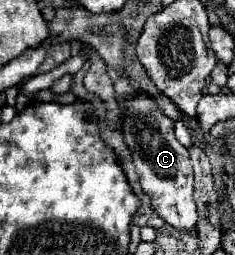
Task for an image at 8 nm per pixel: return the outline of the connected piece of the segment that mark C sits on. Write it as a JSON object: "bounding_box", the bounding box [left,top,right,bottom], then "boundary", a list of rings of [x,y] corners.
{"bounding_box":[122,94,198,232],"boundary":[[[146,94],[132,96],[122,108],[124,114],[124,138],[132,150],[134,166],[140,176],[144,192],[150,194],[154,210],[174,228],[182,232],[196,232],[198,212],[192,200],[194,176],[188,156],[188,148],[182,146],[174,136],[174,122],[164,116]]]}

